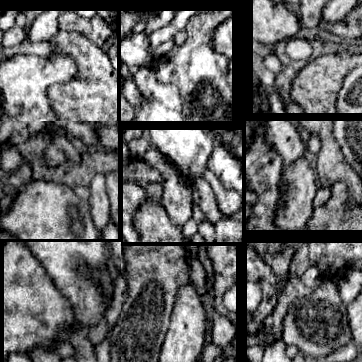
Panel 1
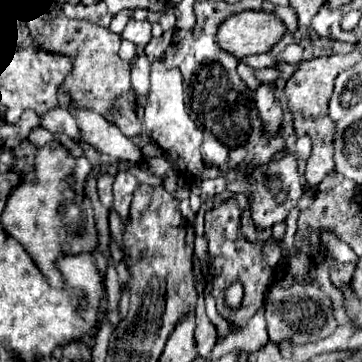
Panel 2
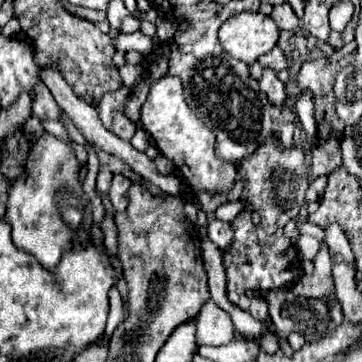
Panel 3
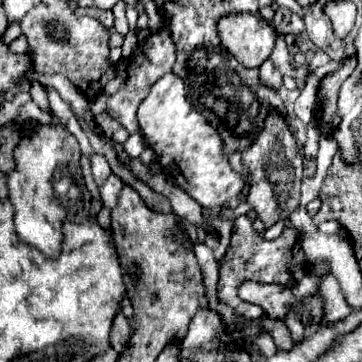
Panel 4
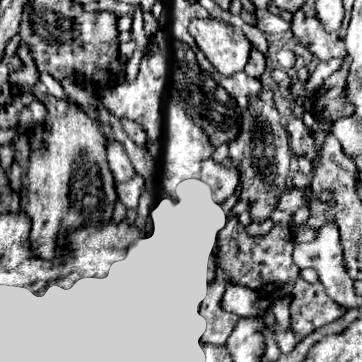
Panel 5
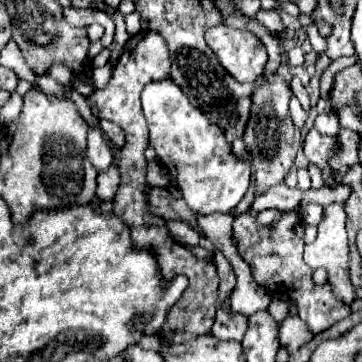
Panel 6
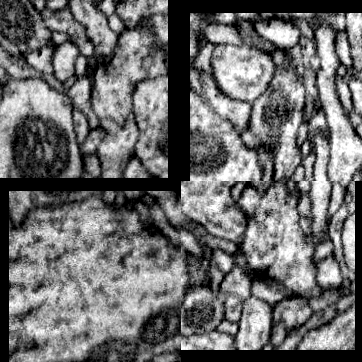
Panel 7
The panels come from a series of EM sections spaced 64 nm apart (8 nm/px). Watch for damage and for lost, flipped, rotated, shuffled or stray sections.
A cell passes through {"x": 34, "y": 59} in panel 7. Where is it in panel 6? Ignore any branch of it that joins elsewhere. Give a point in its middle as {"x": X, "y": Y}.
{"x": 61, "y": 75}

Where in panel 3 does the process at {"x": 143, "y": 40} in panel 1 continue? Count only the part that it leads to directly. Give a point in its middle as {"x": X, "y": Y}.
{"x": 136, "y": 42}

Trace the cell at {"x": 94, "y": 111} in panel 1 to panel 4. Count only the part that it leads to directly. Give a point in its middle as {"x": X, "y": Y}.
{"x": 60, "y": 43}

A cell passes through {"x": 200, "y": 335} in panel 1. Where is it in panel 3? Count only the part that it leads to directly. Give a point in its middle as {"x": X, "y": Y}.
{"x": 174, "y": 360}

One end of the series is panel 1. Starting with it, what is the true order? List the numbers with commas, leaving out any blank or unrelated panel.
1, 2, 3, 4, 5, 6, 7

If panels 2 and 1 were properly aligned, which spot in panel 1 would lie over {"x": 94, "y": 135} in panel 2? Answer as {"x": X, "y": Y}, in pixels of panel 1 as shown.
{"x": 89, "y": 129}

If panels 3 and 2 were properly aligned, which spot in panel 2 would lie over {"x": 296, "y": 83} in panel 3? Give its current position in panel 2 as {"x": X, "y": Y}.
{"x": 295, "y": 85}

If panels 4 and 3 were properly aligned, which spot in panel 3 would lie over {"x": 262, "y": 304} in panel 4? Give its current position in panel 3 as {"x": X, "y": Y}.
{"x": 267, "y": 308}

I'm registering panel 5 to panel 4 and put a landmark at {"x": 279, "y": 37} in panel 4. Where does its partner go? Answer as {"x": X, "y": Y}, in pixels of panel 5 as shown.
{"x": 258, "y": 39}

